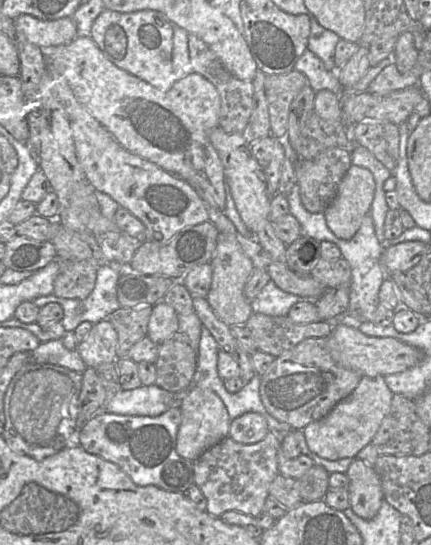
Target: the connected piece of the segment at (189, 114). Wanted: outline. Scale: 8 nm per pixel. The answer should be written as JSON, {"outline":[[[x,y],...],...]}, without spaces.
{"outline":[[[90,36],[76,37],[73,41],[46,48],[48,66],[52,66],[67,81],[77,101],[111,134],[127,151],[157,165],[168,173],[181,178],[197,189],[223,198],[228,220],[242,236],[254,236],[245,226],[228,193],[221,159],[211,144],[210,133],[218,126],[220,96],[216,87],[204,76],[190,73],[177,78],[167,90],[160,90],[112,63]]]}

